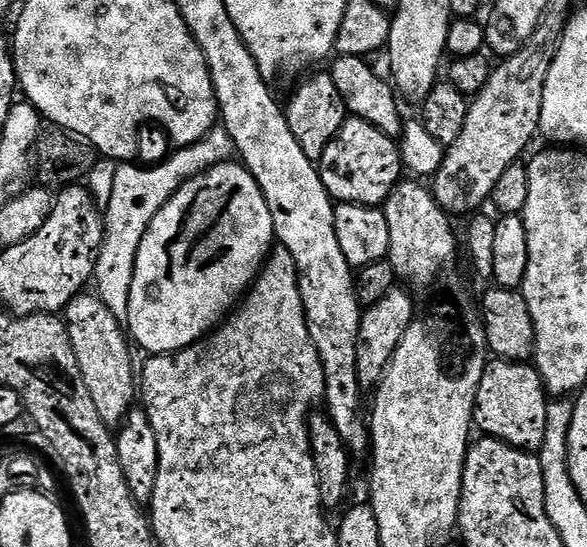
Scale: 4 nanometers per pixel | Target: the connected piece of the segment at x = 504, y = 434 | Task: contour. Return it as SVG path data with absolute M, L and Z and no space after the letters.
M492 358L483 368L481 385L477 385L474 426L484 436L499 439L510 447L537 453L545 441L545 421L549 396L539 370L530 362L511 363L508 359Z

